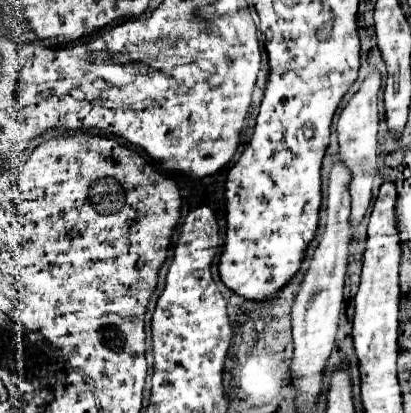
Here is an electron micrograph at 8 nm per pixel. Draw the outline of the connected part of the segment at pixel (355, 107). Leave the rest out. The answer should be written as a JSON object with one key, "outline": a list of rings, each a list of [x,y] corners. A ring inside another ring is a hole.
{"outline":[[[371,72],[365,82],[361,84],[361,90],[349,100],[349,104],[343,108],[339,122],[337,122],[337,136],[339,136],[339,162],[347,166],[351,172],[349,182],[349,194],[351,194],[351,226],[357,226],[369,204],[371,204],[371,188],[373,178],[377,174],[377,126],[379,126],[379,112],[377,112],[377,92],[381,88],[381,76],[379,72]]]}

